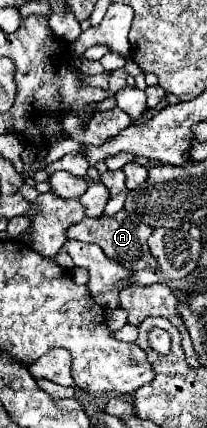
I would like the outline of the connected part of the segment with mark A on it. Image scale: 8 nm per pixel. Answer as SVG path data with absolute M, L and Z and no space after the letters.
M125 210L117 212L111 218L89 218L85 216L81 222L71 224L67 228L67 238L77 238L81 242L93 242L99 244L103 248L103 252L113 258L117 264L121 264L125 270L145 270L145 268L159 268L157 260L153 258L149 246L147 246L147 238L151 236L153 228L145 226L141 222L137 222L137 218L133 214L125 214Z

